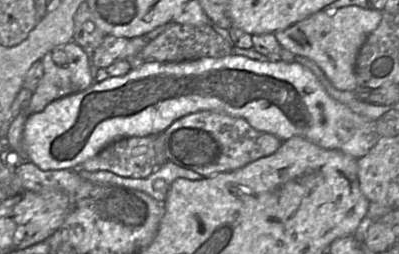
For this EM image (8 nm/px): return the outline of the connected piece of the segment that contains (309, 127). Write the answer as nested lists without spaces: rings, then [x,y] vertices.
[[[244,56],[200,58],[181,62],[147,62],[123,75],[94,82],[87,89],[57,99],[45,109],[29,115],[21,148],[29,162],[42,170],[80,166],[117,139],[161,134],[179,118],[199,112],[216,111],[244,118],[254,129],[285,141],[300,136],[324,149],[339,150],[356,159],[364,157],[377,143],[376,121],[353,112],[332,98],[320,80],[297,62],[259,61]]]

